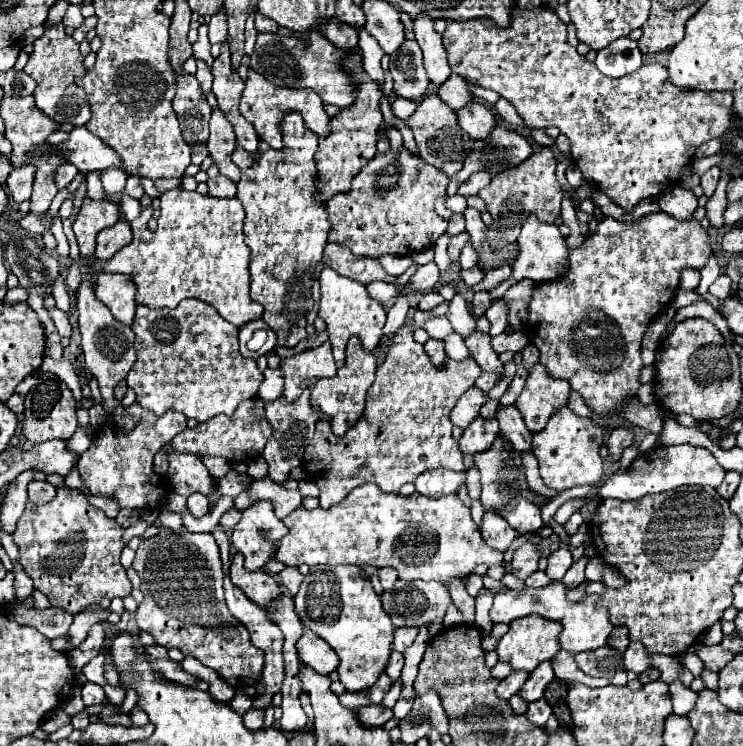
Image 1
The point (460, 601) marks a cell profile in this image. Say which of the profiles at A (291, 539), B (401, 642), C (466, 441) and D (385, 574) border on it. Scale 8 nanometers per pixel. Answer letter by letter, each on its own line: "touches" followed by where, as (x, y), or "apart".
A: touches (453, 579)
B: apart
C: apart
D: apart

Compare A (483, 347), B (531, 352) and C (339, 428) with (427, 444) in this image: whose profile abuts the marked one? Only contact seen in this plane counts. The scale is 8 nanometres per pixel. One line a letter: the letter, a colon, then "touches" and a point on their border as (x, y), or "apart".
A: touches (476, 362)
B: apart
C: touches (360, 416)

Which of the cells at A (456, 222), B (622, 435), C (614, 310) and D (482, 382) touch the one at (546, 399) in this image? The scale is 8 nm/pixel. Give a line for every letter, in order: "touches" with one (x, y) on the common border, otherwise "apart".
A: apart
B: apart
C: touches (555, 378)
D: apart

